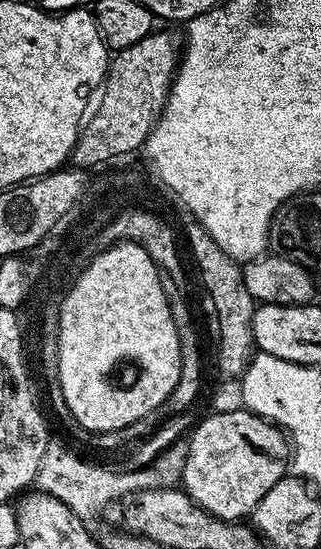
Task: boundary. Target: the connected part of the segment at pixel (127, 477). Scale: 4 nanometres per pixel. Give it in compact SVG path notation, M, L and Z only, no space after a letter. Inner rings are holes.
M52 440L46 448L46 456L42 456L35 485L41 491L54 492L57 498L67 500L72 511L81 520L89 520L88 518L94 517L100 509L103 511L113 500L119 500L133 490L155 490L161 482L159 472L152 466L146 467L145 470L107 470L104 466L83 462L78 455L71 454L62 443Z

